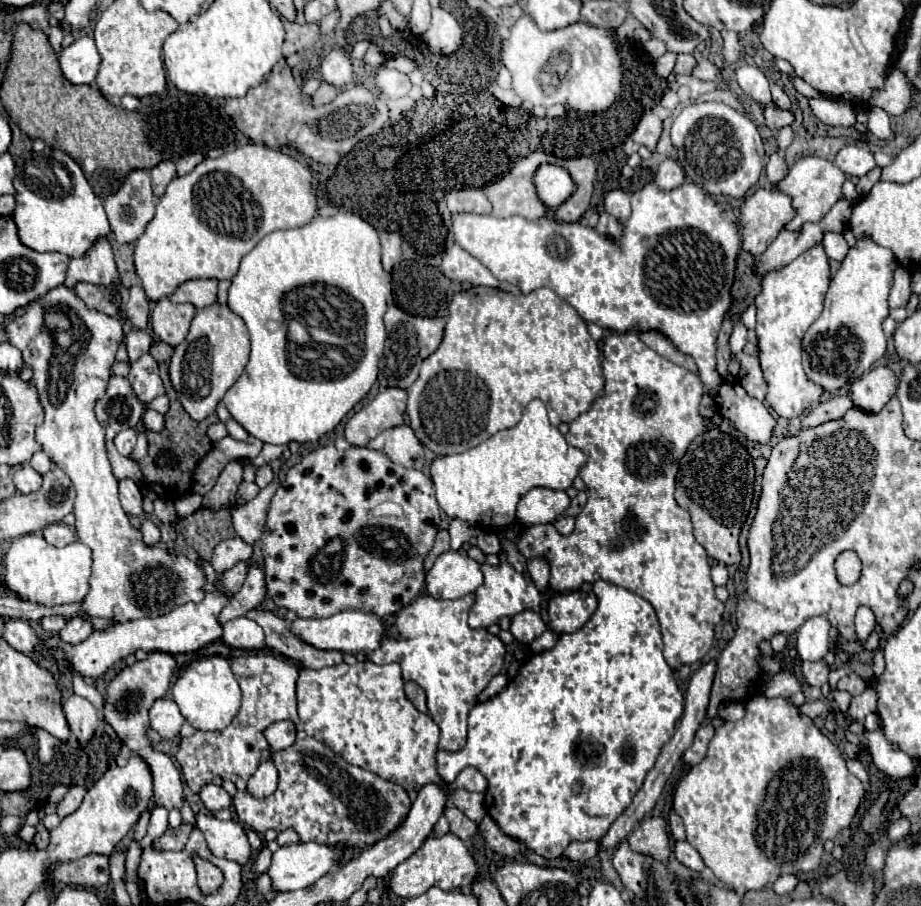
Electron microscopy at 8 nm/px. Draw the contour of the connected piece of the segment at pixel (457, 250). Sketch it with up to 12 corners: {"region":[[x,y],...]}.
{"region":[[458,244],[442,268],[450,280],[498,286],[494,274]]}

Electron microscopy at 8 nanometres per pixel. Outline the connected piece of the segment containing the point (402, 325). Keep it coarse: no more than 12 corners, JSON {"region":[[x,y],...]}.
{"region":[[390,304],[380,386],[408,388],[440,346],[442,318]]}

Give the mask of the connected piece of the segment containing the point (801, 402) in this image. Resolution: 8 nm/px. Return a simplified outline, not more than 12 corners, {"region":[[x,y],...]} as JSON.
{"region":[[822,246],[764,274],[754,304],[766,406],[798,418],[824,388],[804,330],[830,282]]}

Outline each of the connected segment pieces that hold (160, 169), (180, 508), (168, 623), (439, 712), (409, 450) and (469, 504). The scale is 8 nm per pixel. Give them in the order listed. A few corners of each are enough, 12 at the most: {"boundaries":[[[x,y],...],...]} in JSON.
{"boundaries":[[[170,160],[150,170],[152,192],[160,198],[176,176],[176,166]],[[198,492],[178,498],[176,516],[186,518],[202,506]],[[204,562],[202,602],[156,618],[114,624],[76,646],[46,640],[72,656],[86,678],[146,652],[194,652],[222,636],[228,596]],[[474,594],[418,596],[374,664],[428,694],[442,750],[466,742],[506,648],[468,626]],[[408,424],[384,430],[368,448],[422,470],[424,446]],[[532,400],[514,428],[434,458],[436,502],[498,534],[586,456]]]}

